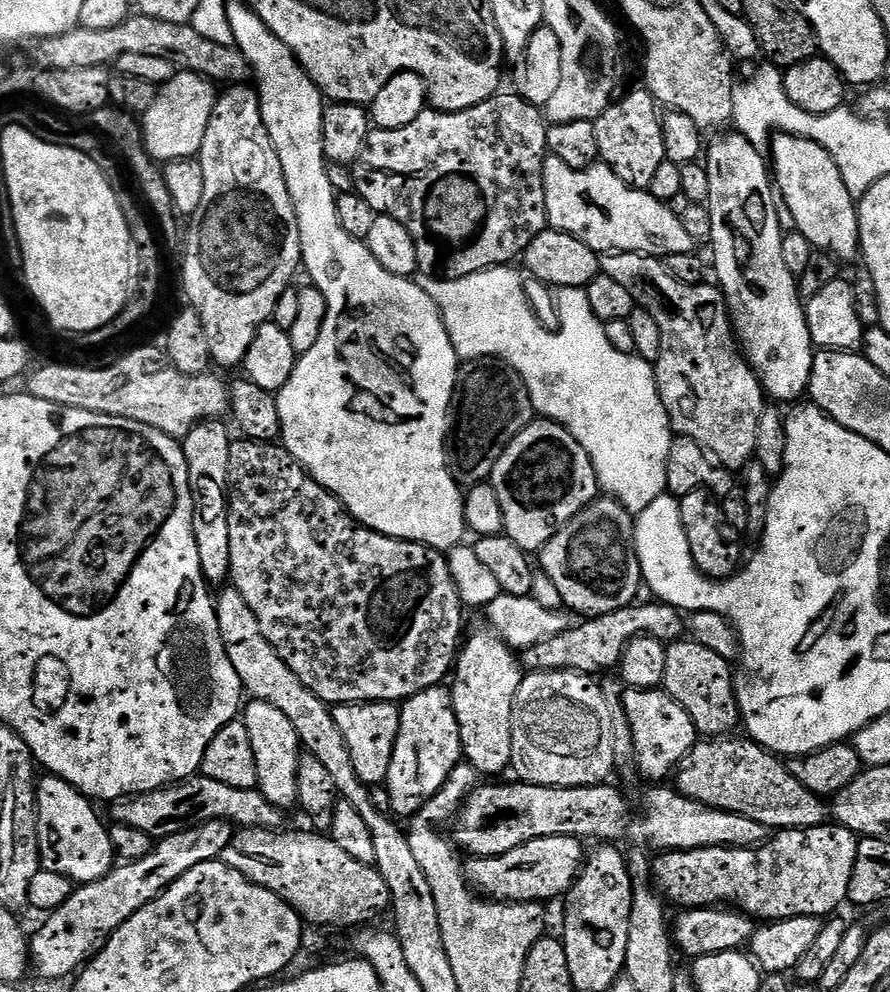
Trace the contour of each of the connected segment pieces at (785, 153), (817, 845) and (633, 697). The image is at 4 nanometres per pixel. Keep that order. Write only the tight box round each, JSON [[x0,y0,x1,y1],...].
[[770,134,860,261],[652,822,857,922],[622,688,698,782]]

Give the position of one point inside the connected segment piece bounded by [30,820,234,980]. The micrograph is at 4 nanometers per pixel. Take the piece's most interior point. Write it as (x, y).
(78, 930)

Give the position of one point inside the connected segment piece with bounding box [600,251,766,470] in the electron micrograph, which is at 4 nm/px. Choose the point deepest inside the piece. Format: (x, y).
(710, 393)

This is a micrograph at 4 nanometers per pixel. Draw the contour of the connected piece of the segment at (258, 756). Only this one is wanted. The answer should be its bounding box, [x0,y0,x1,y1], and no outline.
[242,700,302,809]

